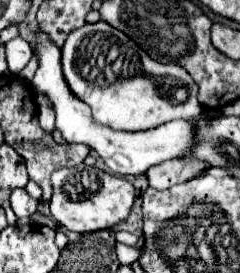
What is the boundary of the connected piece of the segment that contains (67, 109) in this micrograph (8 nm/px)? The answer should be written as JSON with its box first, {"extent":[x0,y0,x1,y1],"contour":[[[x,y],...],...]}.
{"extent":[31,32,199,176],"contour":[[[43,32],[35,34],[37,38],[37,58],[39,58],[39,70],[35,78],[31,80],[31,86],[39,92],[45,92],[49,100],[53,102],[57,122],[55,126],[63,134],[65,142],[77,142],[77,144],[87,144],[91,146],[93,152],[97,152],[105,166],[119,176],[135,176],[135,174],[145,174],[151,166],[157,166],[165,160],[175,160],[175,158],[185,158],[189,156],[197,142],[199,142],[199,130],[195,126],[195,120],[173,120],[163,126],[143,130],[143,132],[121,132],[121,130],[111,130],[109,126],[103,126],[93,120],[91,110],[87,104],[83,104],[79,98],[71,96],[71,90],[67,90],[67,82],[63,80],[61,72],[61,50],[43,36]]]}

